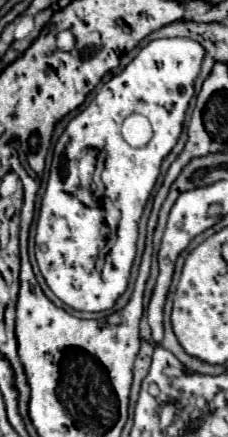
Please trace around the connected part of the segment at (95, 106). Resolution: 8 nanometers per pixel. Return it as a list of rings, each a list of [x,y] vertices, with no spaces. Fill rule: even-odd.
[[[165,38],[149,42],[147,48],[143,48],[141,54],[137,54],[123,72],[119,72],[119,76],[113,76],[109,84],[103,84],[103,92],[97,92],[89,108],[71,118],[59,136],[41,202],[35,254],[47,286],[73,310],[109,310],[125,292],[135,258],[137,222],[155,186],[161,162],[171,152],[182,132],[185,110],[189,98],[193,96],[193,84],[201,70],[201,60],[201,44],[193,40]],[[133,112],[147,116],[153,126],[153,138],[145,148],[131,148],[121,138],[121,124]],[[101,150],[105,150],[105,196],[113,204],[119,204],[121,222],[117,230],[117,242],[107,254],[103,270],[95,270],[97,254],[108,240],[109,226],[104,211],[99,207],[86,207],[75,192],[79,186],[91,184],[91,174]]]

